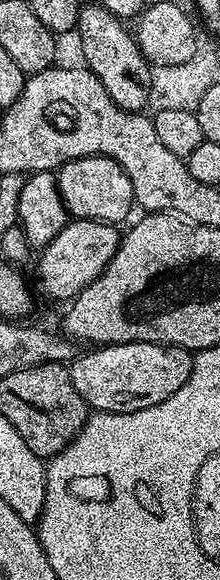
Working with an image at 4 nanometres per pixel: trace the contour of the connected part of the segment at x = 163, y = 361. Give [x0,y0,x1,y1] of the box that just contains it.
[68,342,194,412]

